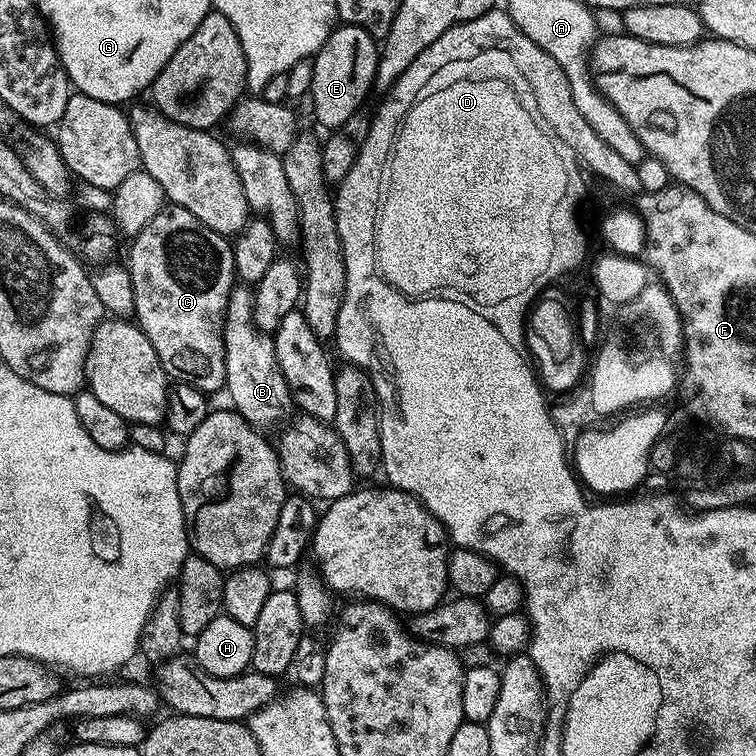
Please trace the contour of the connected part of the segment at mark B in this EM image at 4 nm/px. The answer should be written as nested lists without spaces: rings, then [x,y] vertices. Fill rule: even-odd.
[[[236,286],[228,299],[228,310],[224,315],[224,382],[226,393],[232,399],[231,407],[257,429],[268,430],[271,424],[283,425],[293,415],[294,405],[286,378],[278,366],[276,341],[271,335],[260,332],[252,320],[252,297],[253,293],[247,287]]]

